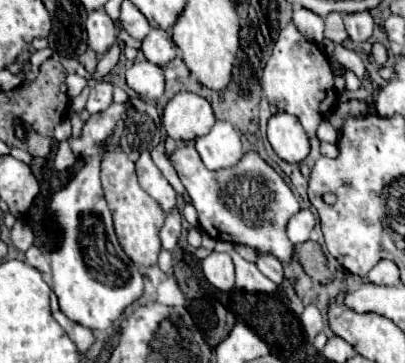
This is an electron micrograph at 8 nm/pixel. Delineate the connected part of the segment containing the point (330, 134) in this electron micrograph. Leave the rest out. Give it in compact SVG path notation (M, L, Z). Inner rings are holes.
M325 119L325 121L319 125L319 129L317 129L317 139L319 139L321 143L333 143L333 145L337 145L337 143L339 143L339 131L333 129L333 125Z

